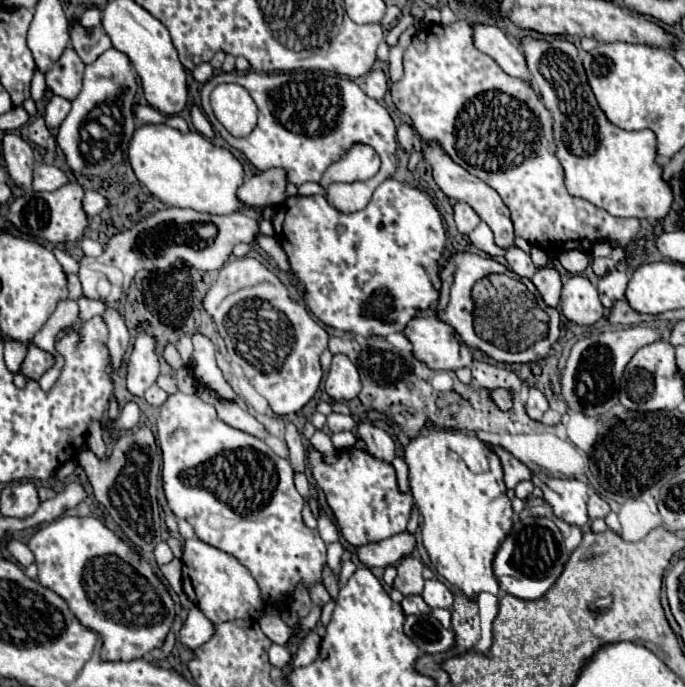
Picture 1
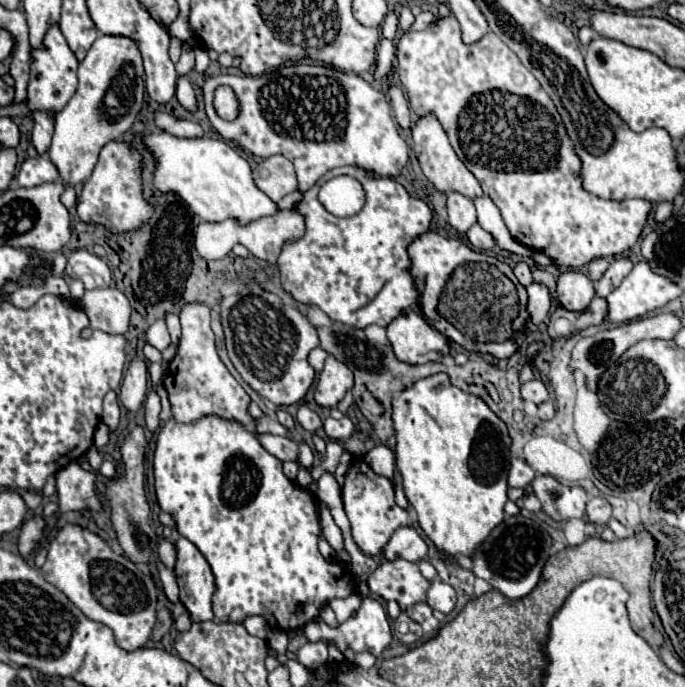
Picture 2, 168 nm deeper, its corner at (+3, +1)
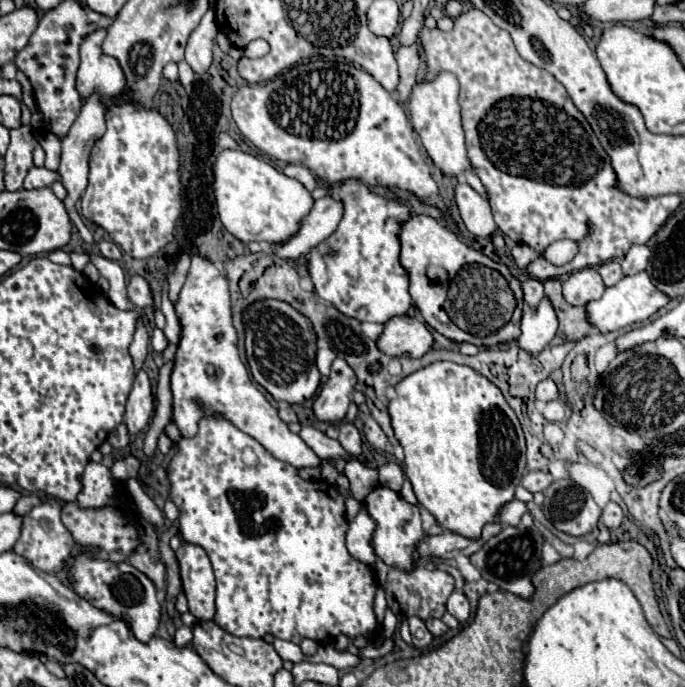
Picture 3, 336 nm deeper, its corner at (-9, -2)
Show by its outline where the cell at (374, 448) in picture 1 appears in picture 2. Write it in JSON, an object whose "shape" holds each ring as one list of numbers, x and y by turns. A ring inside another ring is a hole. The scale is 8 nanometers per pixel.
{"shape":[[374,446,366,456,366,464,374,470,374,474,392,478,394,476,394,452,386,446]]}

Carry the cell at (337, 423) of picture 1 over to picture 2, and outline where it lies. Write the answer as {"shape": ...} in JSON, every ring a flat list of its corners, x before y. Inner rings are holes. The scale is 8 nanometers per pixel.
{"shape":[[348,416,340,418,340,420,334,420,334,418,326,418,324,420,324,432,330,440,336,440,336,442,346,442,352,432,354,432,354,424,350,422]]}

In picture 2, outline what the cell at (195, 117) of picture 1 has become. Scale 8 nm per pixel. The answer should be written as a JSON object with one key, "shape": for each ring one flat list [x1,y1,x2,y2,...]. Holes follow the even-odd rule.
{"shape":[[180,76,176,80,176,98,178,102,186,108,186,110,196,110,196,96,194,96,194,90,192,90,192,84,186,76]]}

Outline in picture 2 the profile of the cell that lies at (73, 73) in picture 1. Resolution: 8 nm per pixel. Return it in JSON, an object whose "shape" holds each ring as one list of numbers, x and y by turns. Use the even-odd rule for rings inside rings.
{"shape":[[52,24,44,36,44,48,30,50,30,80,28,80,28,98,26,98,26,106,34,112,34,110,42,110,48,114,58,114,68,100,74,96,76,88,78,88,78,78,76,78,76,68,78,68,78,60,72,54,72,50,68,48,68,42,64,40,60,26]]}

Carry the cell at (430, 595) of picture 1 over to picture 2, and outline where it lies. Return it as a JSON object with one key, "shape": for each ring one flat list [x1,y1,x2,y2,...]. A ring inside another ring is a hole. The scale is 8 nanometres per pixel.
{"shape":[[432,582,428,590,428,606,434,610,440,610,444,614,450,614,454,604,456,604,456,592,450,584,444,582]]}

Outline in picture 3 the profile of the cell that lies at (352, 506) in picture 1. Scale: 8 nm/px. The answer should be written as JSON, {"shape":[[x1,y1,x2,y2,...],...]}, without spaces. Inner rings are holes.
{"shape":[[376,485,368,497,364,499,364,507,368,511,368,515,374,519,376,523,376,531,372,537,374,543,374,551,376,555,390,567,400,567,400,569,412,569,414,567,414,545,416,541,420,541,424,537,424,529,422,529,422,517,420,517,420,509,418,505,412,505,408,501,402,499,400,493]]}

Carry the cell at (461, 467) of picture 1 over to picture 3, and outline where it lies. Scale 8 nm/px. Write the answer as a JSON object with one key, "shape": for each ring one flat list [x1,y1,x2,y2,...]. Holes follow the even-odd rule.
{"shape":[[438,361,438,363,432,363,432,365,428,365,428,367,424,367,424,369,416,371,416,373,412,373,406,379,400,381,396,385,396,397,390,399,388,411,390,411,390,417,392,417,392,427,394,427,396,439,404,447,404,455,406,455,406,459,404,459,404,471,406,471,412,487,414,487,418,505,422,505,430,515,434,515,434,519,438,521,438,525,442,529,452,531,452,533,458,533,458,535,464,535,466,539,474,539,474,541,480,539,484,525,496,523,498,511,506,503,510,503,514,499,514,489,520,485,522,475,524,475,524,469,526,469,526,441,524,441,524,433,522,433,522,427,520,427,518,417,514,415,514,411,510,409,510,405,502,397,500,389,494,383,490,383,486,377,478,375,470,367,456,365,456,363,450,363,450,361]]}

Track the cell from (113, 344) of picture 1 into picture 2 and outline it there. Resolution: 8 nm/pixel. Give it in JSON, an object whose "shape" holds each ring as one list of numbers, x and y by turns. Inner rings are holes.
{"shape":[[110,286,104,290,86,292,80,298,80,306,88,314,92,328,126,334,132,308,128,298,118,288]]}

